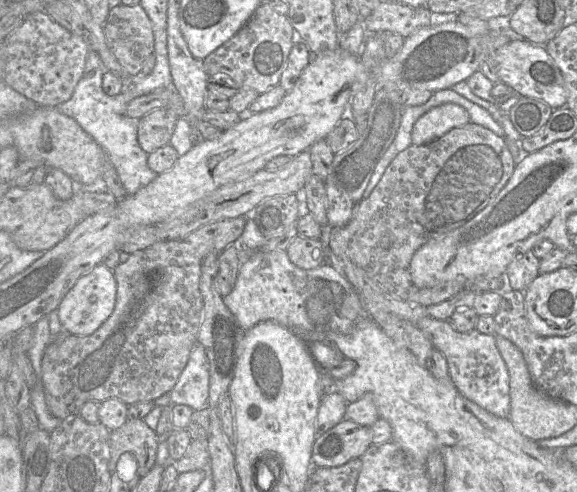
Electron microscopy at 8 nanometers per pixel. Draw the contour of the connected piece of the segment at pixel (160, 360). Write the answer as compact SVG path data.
M246 217L217 220L201 226L182 239L157 241L143 250L131 253L125 262L119 263L113 270L117 283L117 292L115 307L111 315L91 335L76 336L65 334L62 337L54 337L44 351L41 365L41 382L50 412L63 420L69 416L78 415L82 405L88 401L102 402L106 399L116 398L126 404L134 404L154 401L160 396L170 393L188 363L194 345L198 342L198 333L203 318L203 300L200 293L200 277L203 260L209 253L220 253L227 246L236 242L243 232L245 223Z

